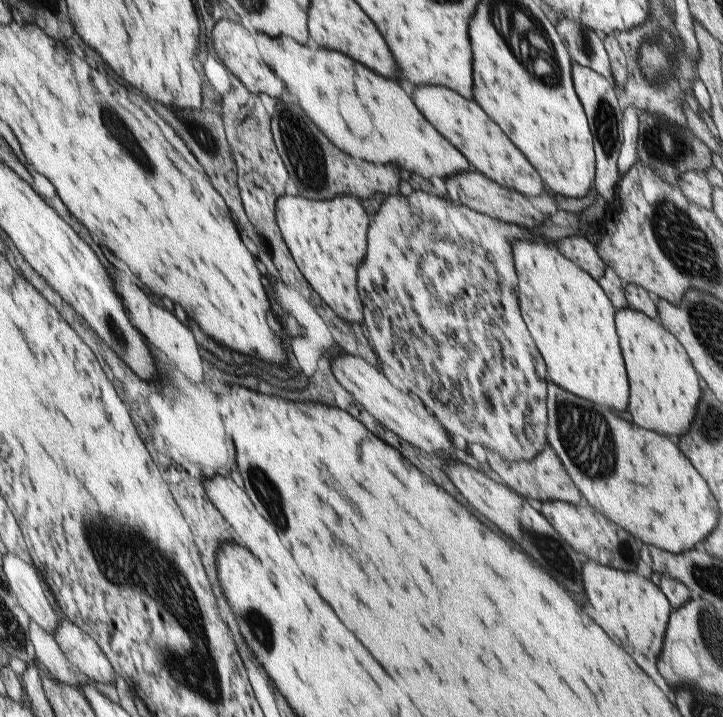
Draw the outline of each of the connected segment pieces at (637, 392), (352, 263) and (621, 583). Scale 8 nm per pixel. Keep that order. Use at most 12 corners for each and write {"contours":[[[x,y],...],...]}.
{"contours":[[[634,308],[617,313],[640,428],[682,436],[700,380],[680,341]],[[281,196],[275,217],[315,293],[364,320],[357,268],[370,220],[358,198]],[[592,559],[582,578],[598,624],[658,658],[673,611],[636,571]]]}

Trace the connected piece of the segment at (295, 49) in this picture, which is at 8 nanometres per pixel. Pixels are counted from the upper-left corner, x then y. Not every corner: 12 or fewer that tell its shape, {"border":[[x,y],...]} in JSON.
{"border":[[254,38],[342,152],[425,179],[473,170],[396,80]]}

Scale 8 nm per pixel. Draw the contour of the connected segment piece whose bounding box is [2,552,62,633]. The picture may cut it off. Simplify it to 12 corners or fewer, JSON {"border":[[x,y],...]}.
{"border":[[10,552],[2,568],[33,620],[51,633],[62,616],[40,569]]}

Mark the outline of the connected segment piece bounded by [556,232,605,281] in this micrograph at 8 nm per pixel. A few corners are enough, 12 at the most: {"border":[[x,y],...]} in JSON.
{"border":[[562,238],[556,246],[596,281],[605,262],[588,240]]}

